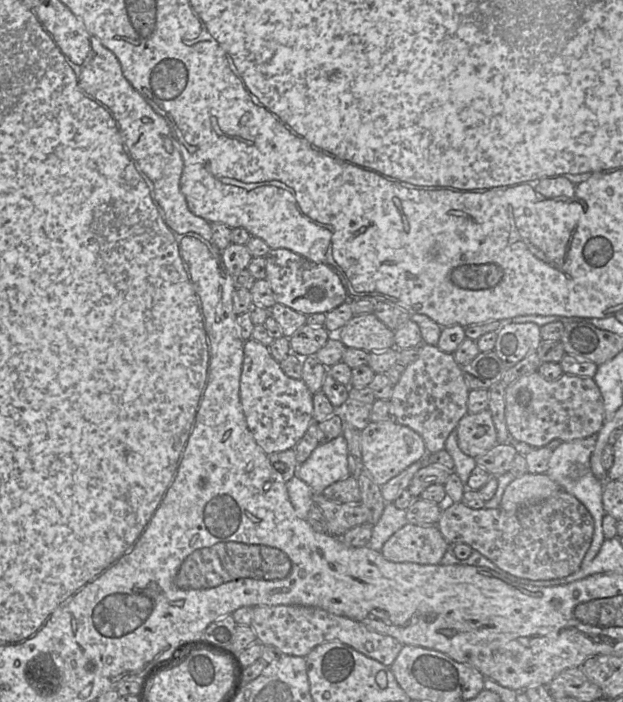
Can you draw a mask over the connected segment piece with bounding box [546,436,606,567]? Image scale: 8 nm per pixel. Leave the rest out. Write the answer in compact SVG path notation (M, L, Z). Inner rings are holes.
M590 436L582 439L574 439L572 441L562 442L553 451L549 462L546 474L556 482L560 488L567 493L576 497L590 512L594 520L594 533L591 545L586 552L581 567L588 566L598 554L605 536L602 528L602 520L606 512L602 504L602 496L604 483L599 481L591 471L590 457L596 444L596 436Z

